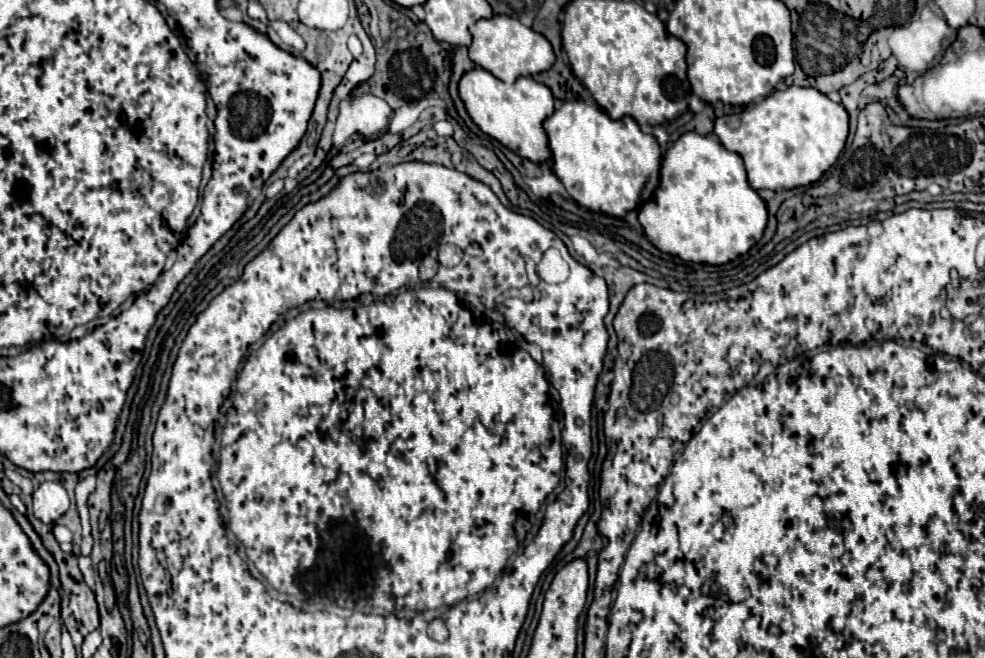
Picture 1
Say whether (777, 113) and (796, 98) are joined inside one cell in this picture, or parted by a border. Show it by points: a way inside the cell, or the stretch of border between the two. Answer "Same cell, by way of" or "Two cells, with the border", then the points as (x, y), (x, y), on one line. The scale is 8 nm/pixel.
Same cell, by way of (788, 109)

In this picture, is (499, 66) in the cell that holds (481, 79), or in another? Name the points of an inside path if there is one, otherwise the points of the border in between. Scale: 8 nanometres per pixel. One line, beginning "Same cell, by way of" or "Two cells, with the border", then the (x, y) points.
Two cells, with the border (475, 66), (488, 70), (498, 80), (508, 84), (515, 82), (522, 76), (532, 77)

